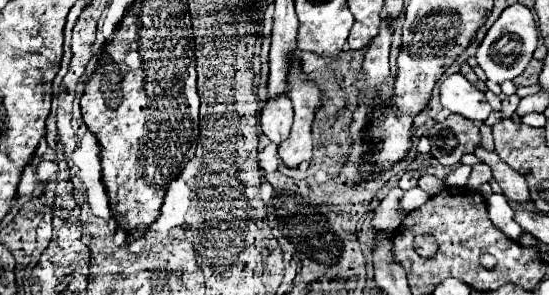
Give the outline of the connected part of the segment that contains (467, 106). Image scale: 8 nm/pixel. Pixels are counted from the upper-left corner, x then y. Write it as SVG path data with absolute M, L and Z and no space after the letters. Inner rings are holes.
M461 72L449 74L441 82L441 106L453 114L479 122L491 114L491 106L483 100L483 92L477 90Z

